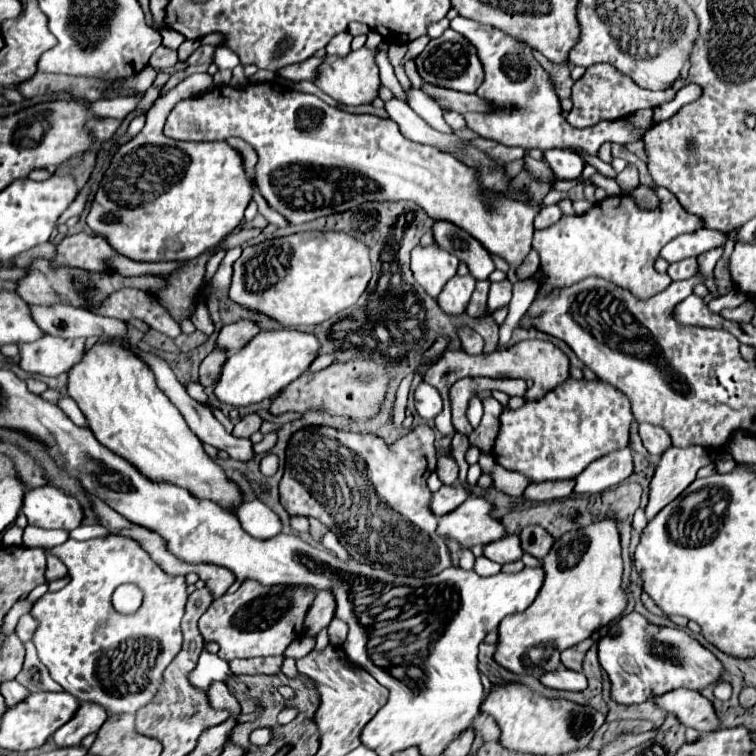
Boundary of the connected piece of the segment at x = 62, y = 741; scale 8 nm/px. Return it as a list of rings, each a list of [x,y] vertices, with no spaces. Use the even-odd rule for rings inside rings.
[[[82,702],[76,716],[54,734],[56,746],[58,748],[80,746],[80,742],[88,734],[94,734],[94,732],[98,732],[102,728],[106,718],[108,718],[108,712],[102,706],[98,706],[94,702]]]

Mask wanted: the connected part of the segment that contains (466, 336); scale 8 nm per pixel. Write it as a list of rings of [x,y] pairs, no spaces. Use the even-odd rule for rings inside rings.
[[[460,326],[456,332],[458,332],[458,338],[462,340],[462,350],[464,352],[468,352],[468,354],[482,354],[484,340],[482,340],[482,336],[478,332],[474,332],[468,326]]]

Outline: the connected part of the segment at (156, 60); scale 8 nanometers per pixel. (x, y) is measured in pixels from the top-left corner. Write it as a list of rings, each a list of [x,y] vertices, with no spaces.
[[[160,46],[158,52],[154,52],[150,58],[152,68],[170,68],[176,64],[178,64],[178,54],[170,48],[164,48],[164,46]]]

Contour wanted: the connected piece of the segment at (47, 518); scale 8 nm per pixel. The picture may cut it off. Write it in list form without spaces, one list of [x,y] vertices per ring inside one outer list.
[[[52,484],[30,488],[24,496],[22,512],[30,526],[48,530],[74,530],[82,522],[80,502]]]

